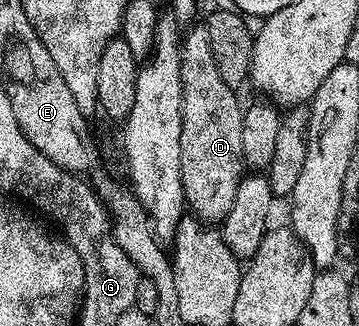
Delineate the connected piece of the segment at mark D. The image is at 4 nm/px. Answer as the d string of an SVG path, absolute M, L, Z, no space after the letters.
M198 23L181 42L181 134L179 135L179 167L183 179L183 195L188 212L198 221L220 223L225 220L235 191L239 191L239 178L246 172L243 155L243 105L237 102L238 94L219 75L215 55L211 55L211 39L204 24Z

